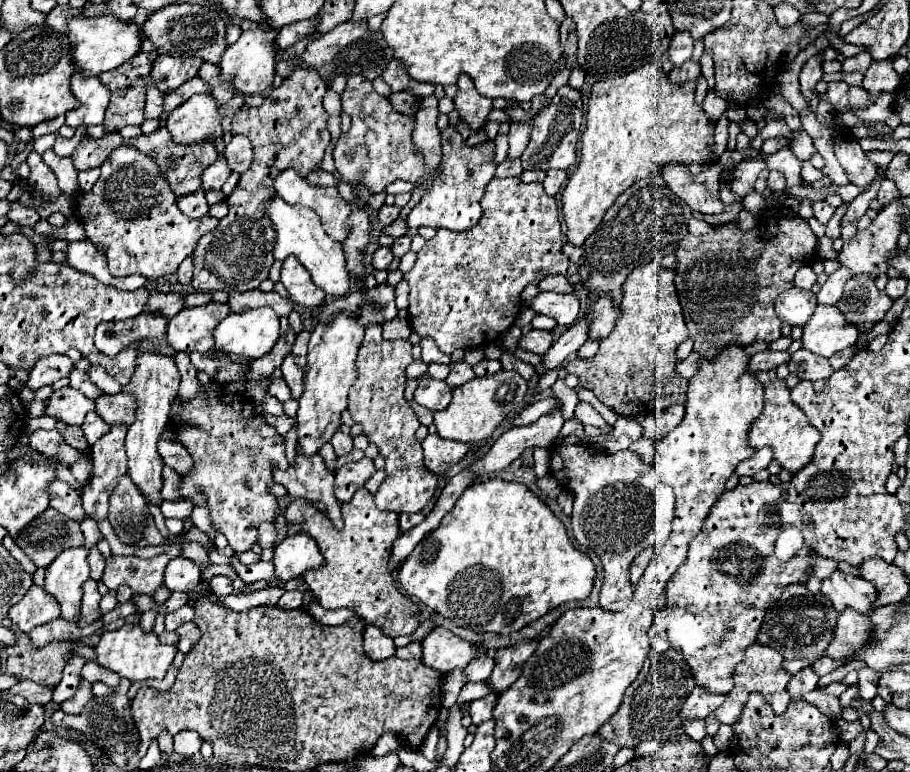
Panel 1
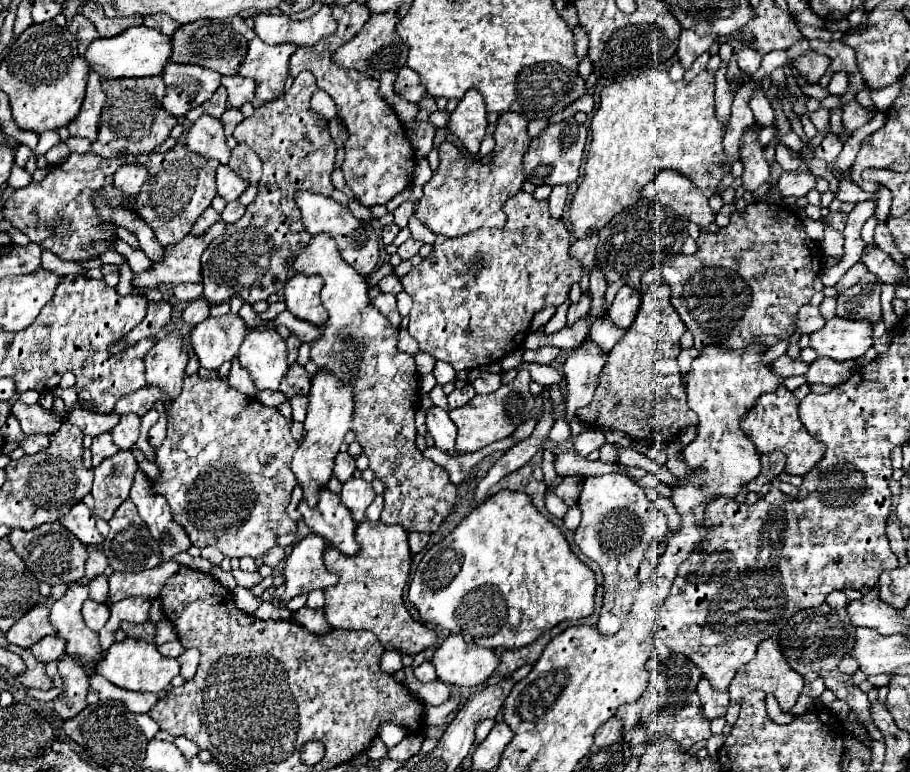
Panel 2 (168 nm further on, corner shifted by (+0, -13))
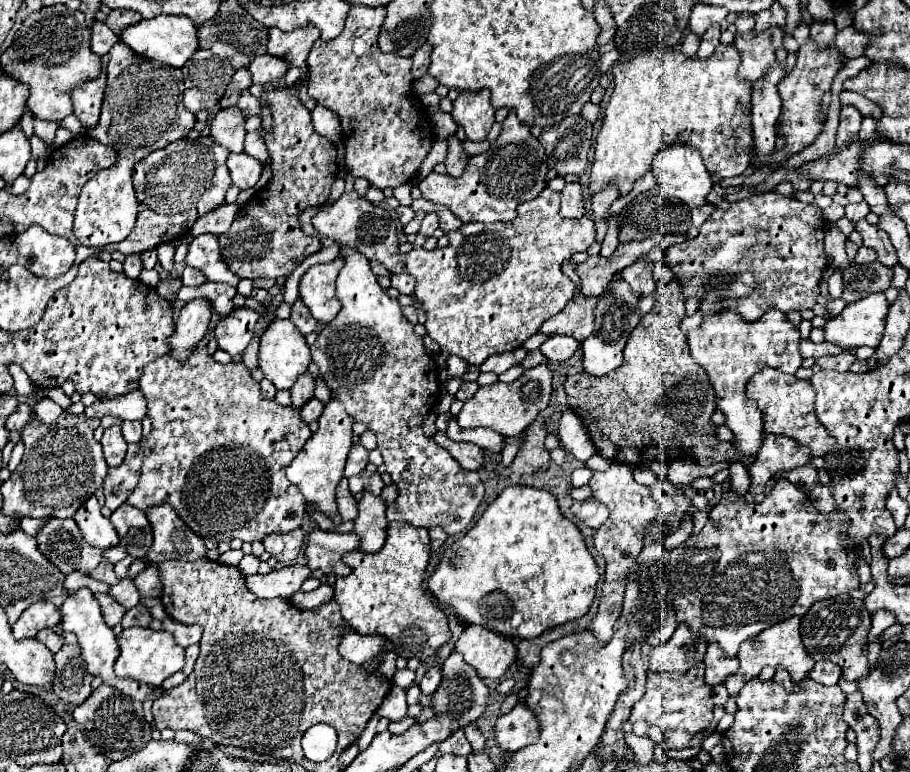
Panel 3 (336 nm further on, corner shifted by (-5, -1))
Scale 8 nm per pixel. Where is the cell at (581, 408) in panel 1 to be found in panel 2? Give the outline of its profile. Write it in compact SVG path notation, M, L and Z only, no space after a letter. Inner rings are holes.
M615 446L617 452L619 452L619 464L623 466L635 466L635 468L642 468L648 473L655 475L658 472L658 466L655 462L649 460L645 454L637 452L635 448L621 448L621 446Z

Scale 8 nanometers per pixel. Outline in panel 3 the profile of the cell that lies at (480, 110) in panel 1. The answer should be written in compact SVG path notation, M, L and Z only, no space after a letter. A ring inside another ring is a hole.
M490 90L462 92L454 100L452 118L464 128L466 138L472 142L486 140L490 126L494 124L494 108L490 104Z

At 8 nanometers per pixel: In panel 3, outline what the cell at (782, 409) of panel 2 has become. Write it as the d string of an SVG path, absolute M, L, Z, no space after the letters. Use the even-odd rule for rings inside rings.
M766 368L748 382L746 398L758 404L766 434L782 434L794 438L798 444L808 446L812 456L824 456L826 452L834 450L836 440L826 432L814 414L814 390L808 380L798 380L792 374L780 374L774 368Z

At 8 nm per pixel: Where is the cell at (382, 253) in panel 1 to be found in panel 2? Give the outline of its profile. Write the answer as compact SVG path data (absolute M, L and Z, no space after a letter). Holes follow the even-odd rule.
M389 274L389 276L385 276L385 278L379 282L379 290L397 296L397 294L403 290L403 286L401 286L401 282L399 282L399 278L397 278L395 274Z

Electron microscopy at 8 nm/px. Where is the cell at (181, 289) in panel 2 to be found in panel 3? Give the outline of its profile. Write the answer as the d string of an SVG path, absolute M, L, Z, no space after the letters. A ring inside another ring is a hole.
M186 266L184 268L184 274L182 274L182 284L184 286L202 286L206 282L206 276L200 272L200 270L196 270L196 268L190 268L190 266Z

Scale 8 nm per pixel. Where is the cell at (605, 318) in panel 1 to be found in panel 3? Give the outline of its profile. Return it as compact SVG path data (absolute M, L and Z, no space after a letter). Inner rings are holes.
M634 262L632 266L622 270L622 278L630 284L632 292L638 292L640 298L644 298L656 290L656 284L652 278L652 268L654 268L654 264Z

